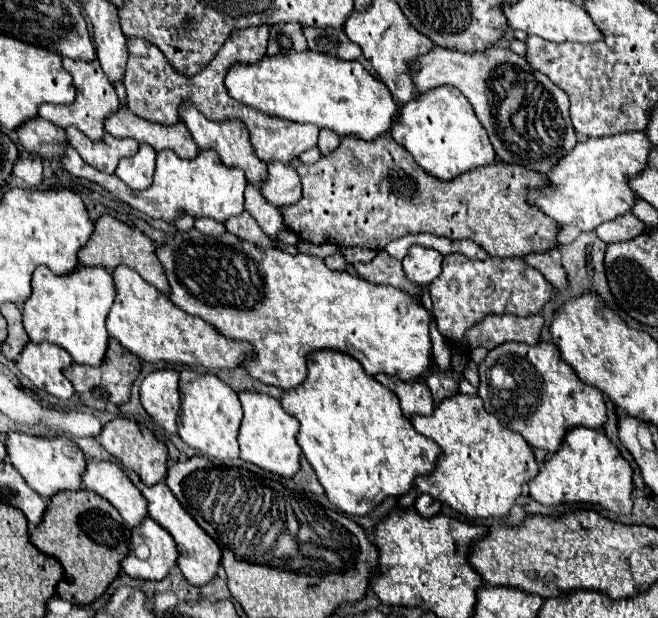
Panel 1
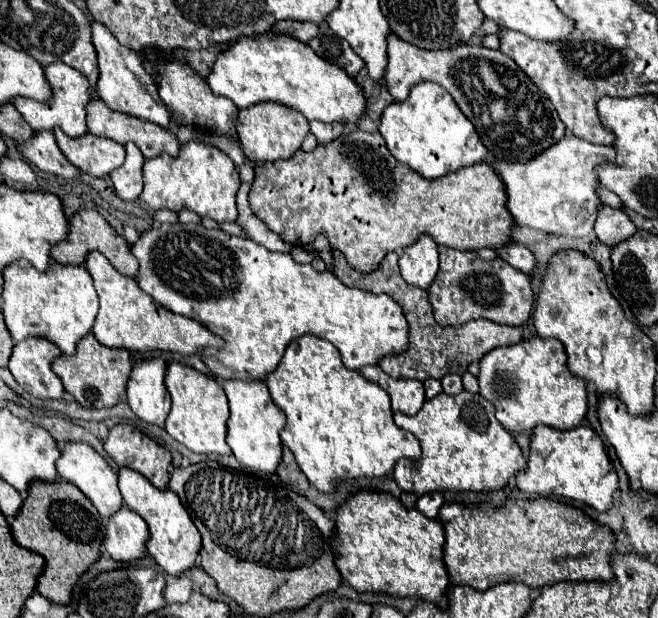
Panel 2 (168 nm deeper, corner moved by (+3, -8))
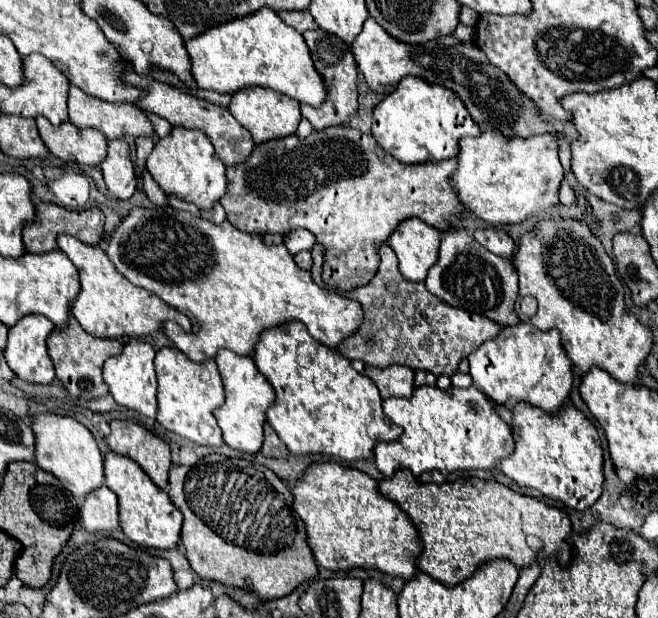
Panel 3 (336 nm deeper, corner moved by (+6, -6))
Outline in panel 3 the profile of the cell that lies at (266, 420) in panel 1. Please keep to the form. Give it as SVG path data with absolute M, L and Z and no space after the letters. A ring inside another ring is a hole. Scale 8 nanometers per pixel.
M223 350L215 358L215 362L219 366L219 374L225 386L225 404L215 412L217 424L223 432L223 440L233 450L239 450L245 454L257 454L263 446L265 414L275 402L275 390L265 380L265 376L257 370L253 358L237 356L231 350Z

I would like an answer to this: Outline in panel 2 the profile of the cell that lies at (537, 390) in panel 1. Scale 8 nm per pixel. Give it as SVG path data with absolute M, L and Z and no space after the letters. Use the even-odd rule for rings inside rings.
M532 336L512 346L500 346L490 350L480 360L480 374L478 374L480 394L486 396L496 406L496 418L508 432L524 432L530 434L534 426L546 424L558 430L570 430L582 424L586 416L586 384L582 378L574 376L566 366L566 352L564 346L556 338L540 338Z

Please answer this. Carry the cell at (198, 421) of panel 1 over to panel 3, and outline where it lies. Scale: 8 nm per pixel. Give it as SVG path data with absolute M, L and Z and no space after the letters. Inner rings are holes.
M161 348L155 356L155 370L159 380L157 422L199 446L223 446L223 436L213 414L225 402L217 364L193 362L177 348Z

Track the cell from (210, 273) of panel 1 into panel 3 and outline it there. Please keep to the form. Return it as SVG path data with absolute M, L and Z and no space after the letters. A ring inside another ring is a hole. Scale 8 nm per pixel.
M133 208L129 216L115 228L107 246L107 256L131 284L159 296L165 304L179 310L193 322L193 332L189 334L177 324L165 326L167 338L171 338L173 344L193 362L215 360L219 350L223 348L235 354L253 356L255 344L263 330L277 328L291 320L303 322L317 342L331 350L337 350L339 344L355 334L365 320L365 310L357 300L317 286L311 278L311 272L305 272L295 264L285 244L265 246L261 242L261 236L241 232L231 222L215 226L209 220L175 208Z

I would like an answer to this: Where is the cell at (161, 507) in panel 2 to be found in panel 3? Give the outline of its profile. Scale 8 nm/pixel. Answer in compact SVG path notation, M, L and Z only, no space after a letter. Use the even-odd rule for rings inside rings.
M115 452L105 454L105 484L117 494L121 508L121 528L139 546L173 550L181 540L183 514L173 506L167 492L157 488L151 478L131 458Z

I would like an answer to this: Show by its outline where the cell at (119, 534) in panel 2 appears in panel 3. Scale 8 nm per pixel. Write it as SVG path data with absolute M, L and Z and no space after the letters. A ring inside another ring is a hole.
M101 486L93 494L89 494L85 504L81 506L81 526L91 534L99 534L99 530L121 530L117 494L107 486Z

